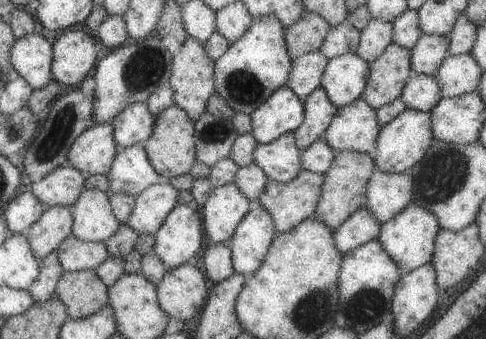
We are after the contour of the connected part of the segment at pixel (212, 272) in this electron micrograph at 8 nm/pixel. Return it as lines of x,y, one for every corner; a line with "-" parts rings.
214,243
202,253
202,272
213,284
230,277
233,272
230,249
227,243

